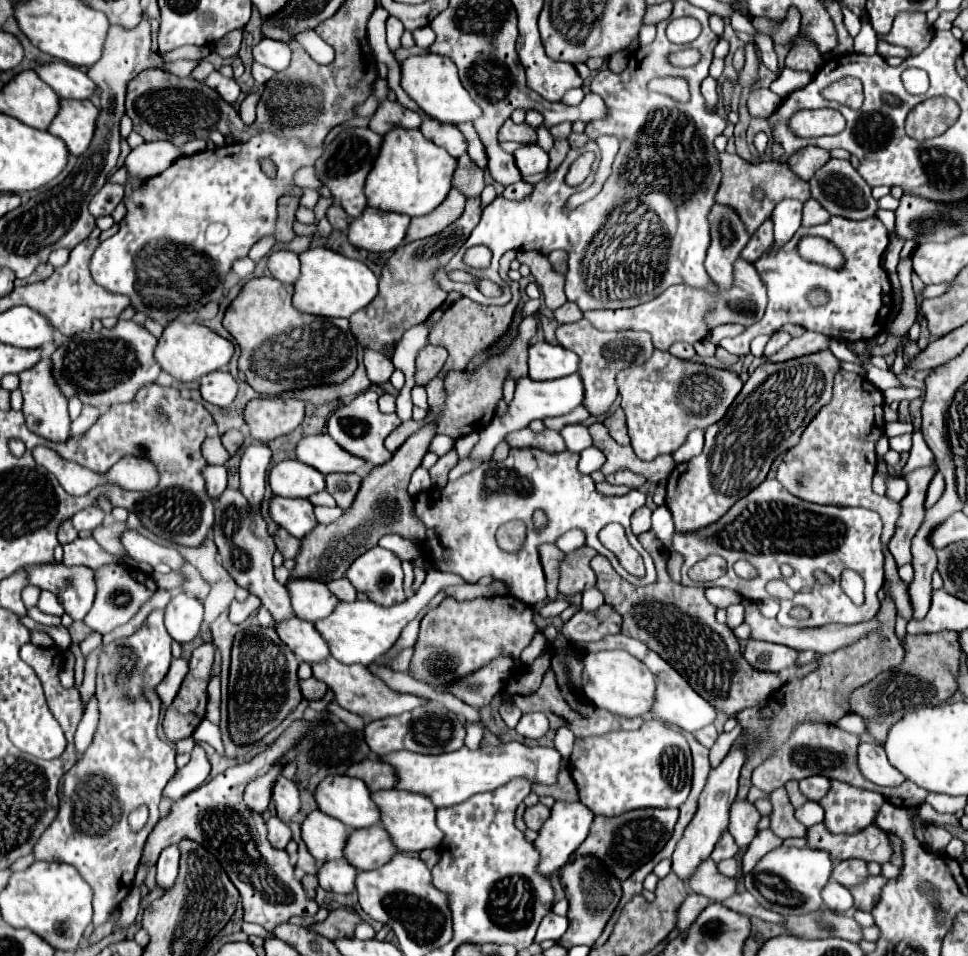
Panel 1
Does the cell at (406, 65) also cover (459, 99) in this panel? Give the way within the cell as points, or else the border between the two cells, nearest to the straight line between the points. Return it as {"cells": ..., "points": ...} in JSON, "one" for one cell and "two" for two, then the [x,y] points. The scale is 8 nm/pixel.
{"cells":"one","points":[[434,89]]}

